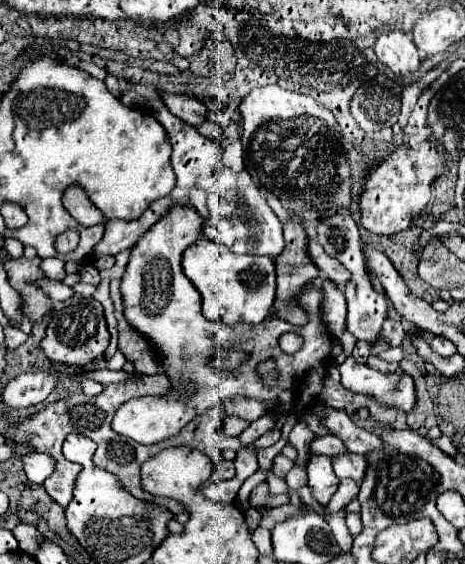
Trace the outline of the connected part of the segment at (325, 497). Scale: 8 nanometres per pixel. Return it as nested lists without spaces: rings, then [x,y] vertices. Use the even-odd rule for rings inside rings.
[[[312,457],[308,461],[308,487],[312,489],[314,499],[320,505],[328,505],[330,497],[336,493],[338,489],[338,479],[332,471],[332,461],[330,457]]]

